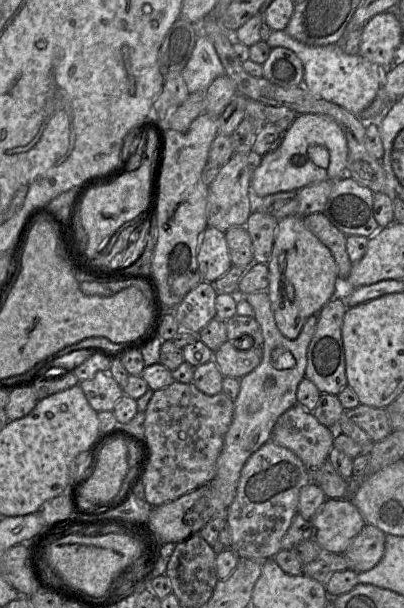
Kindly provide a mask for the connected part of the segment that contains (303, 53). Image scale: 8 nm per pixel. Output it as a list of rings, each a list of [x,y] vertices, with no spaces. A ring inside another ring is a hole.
[[[272,30],[265,41],[273,47],[286,47],[292,50],[302,61],[304,67],[303,87],[314,97],[334,103],[352,114],[359,116],[375,99],[382,87],[382,70],[360,54],[349,55],[343,51],[340,43],[324,46],[311,46],[291,37],[285,30]]]

